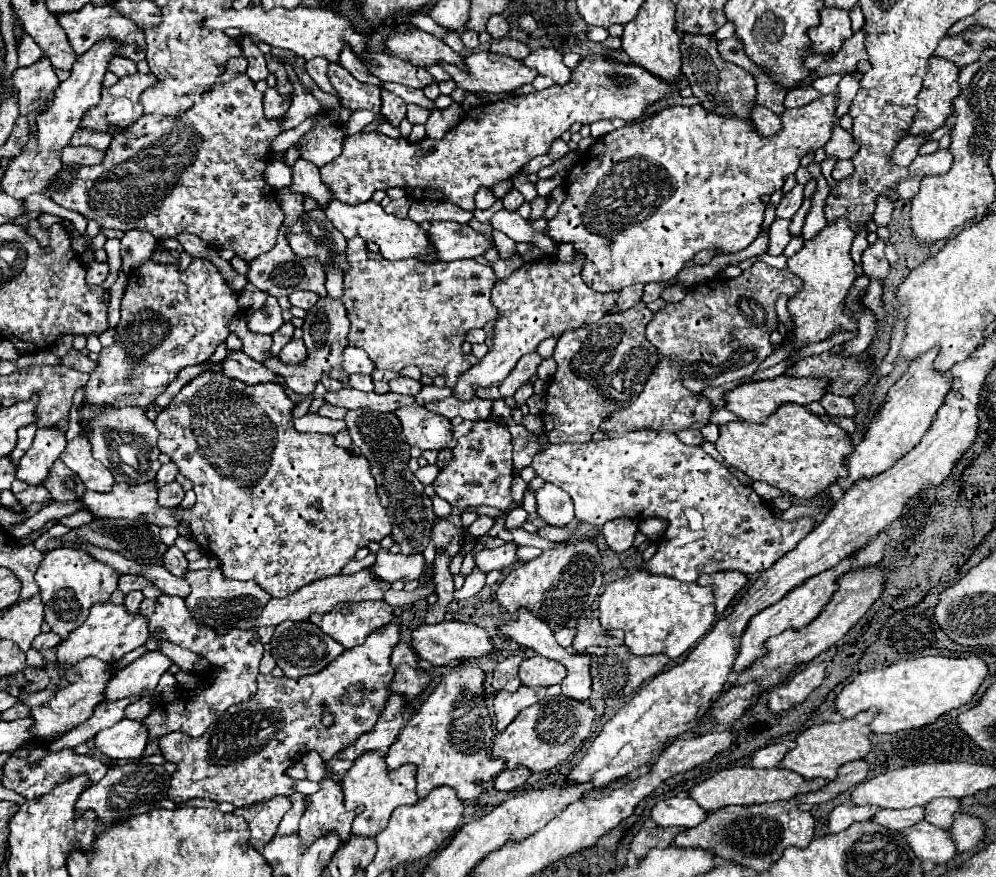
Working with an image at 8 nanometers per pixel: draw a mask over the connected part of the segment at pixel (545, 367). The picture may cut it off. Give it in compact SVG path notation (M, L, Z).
M550 357L550 359L544 359L542 363L540 363L540 367L538 367L538 379L544 379L544 381L550 381L552 379L552 375L554 375L554 371L556 371L556 361Z

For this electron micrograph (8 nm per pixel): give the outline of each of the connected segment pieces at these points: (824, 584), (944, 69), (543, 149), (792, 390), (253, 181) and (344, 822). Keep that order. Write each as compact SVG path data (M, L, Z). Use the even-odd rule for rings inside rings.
M850 557L850 559L842 561L842 563L838 563L836 567L828 569L828 571L816 575L816 577L810 577L810 579L808 579L806 583L802 583L800 587L792 589L782 601L778 601L778 603L774 603L772 607L768 607L768 609L760 611L758 615L754 615L754 617L752 617L752 623L748 623L748 627L746 627L746 631L744 631L744 635L742 635L740 653L738 653L736 663L734 663L734 675L746 671L752 663L756 663L758 659L762 659L762 657L768 653L768 649L764 647L764 643L768 641L768 637L780 635L780 633L786 631L786 629L804 629L806 625L810 625L810 623L820 615L820 611L826 607L826 603L832 599L834 591L838 589L838 579L852 567L852 561L854 561L854 559Z
M932 57L924 87L918 93L918 115L910 127L912 135L932 133L952 115L952 101L960 95L958 85L960 67L948 59Z
M590 55L580 61L580 65L572 71L572 81L562 87L550 87L532 95L516 95L502 99L498 103L490 105L478 105L470 109L462 121L444 135L444 139L422 139L418 143L410 143L406 137L392 139L382 133L370 131L370 133L356 133L350 135L344 143L342 155L336 157L332 163L320 169L322 181L328 183L328 187L334 191L334 197L348 205L364 203L372 197L378 189L390 189L400 187L406 191L410 199L438 199L438 201L450 201L464 209L475 209L474 196L480 187L492 187L498 181L512 179L516 173L522 171L522 167L538 155L546 155L552 141L558 139L564 131L568 131L576 121L590 125L600 119L624 119L634 121L640 119L644 109L658 99L662 99L668 93L680 91L678 83L666 83L654 75L650 75L646 69L632 65L632 63L616 63L610 61L604 55Z
M780 375L776 379L758 381L758 383L746 383L746 385L740 385L736 389L732 389L726 395L726 409L736 413L738 417L742 417L744 421L766 423L766 419L784 403L808 405L812 401L820 401L830 385L832 385L832 381L828 381L828 379L798 379L798 377Z
M244 73L238 75L234 81L230 83L216 83L212 87L212 91L208 91L204 95L204 99L200 99L198 103L194 103L194 107L190 107L188 111L184 111L178 117L158 117L158 115L142 115L132 127L120 131L118 135L114 135L112 145L106 153L106 159L100 165L90 165L90 167L78 167L76 177L72 181L72 185L66 191L58 191L58 193L50 193L50 197L66 207L72 209L76 213L80 213L86 219L94 219L102 229L120 229L120 231L130 231L130 229L140 229L140 231L148 231L152 233L156 239L164 239L164 237L176 237L178 233L192 233L198 235L204 243L210 243L210 239L218 239L222 243L222 249L234 249L238 253L238 257L242 257L244 261L254 261L258 255L274 249L276 237L278 237L278 229L284 223L284 213L276 201L276 191L264 181L262 173L266 169L266 165L272 161L272 151L270 151L270 143L272 139L280 133L280 125L282 119L276 121L268 121L264 117L264 107L262 107L262 93L256 91L252 79Z
M332 779L320 781L322 789L312 795L312 805L304 811L300 821L300 845L308 849L318 837L334 831L340 837L340 845L348 843L352 819L356 811L344 809L342 787Z

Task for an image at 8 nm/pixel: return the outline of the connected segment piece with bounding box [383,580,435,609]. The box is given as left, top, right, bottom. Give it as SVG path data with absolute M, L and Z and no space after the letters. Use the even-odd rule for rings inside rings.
M432 581L428 583L428 585L425 585L424 587L418 587L414 591L396 591L392 588L390 588L386 593L384 594L383 599L389 603L390 605L401 609L405 605L414 603L420 599L424 599L430 594L435 593L435 584Z

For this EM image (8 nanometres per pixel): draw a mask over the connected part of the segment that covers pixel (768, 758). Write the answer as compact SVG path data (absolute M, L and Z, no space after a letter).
M768 745L768 747L762 747L754 753L752 757L752 765L758 767L758 769L774 769L774 767L780 767L784 755L788 753L790 749L786 745Z

